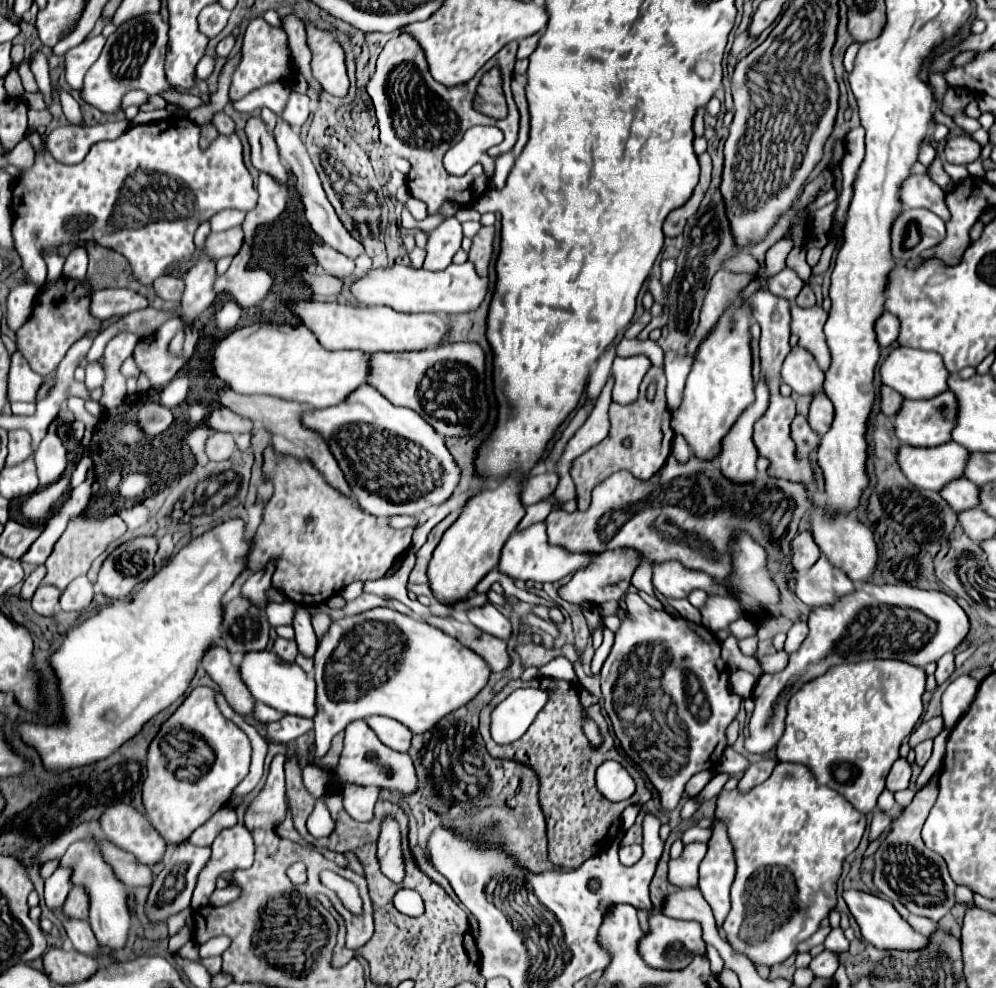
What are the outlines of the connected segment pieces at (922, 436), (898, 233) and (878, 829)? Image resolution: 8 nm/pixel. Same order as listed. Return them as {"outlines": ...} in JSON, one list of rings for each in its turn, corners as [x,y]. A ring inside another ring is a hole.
{"outlines":[[[[945,391],[933,399],[923,401],[911,401],[905,399],[901,411],[895,415],[895,431],[901,443],[907,443],[911,447],[937,447],[939,443],[951,441],[951,431],[955,429],[955,417],[959,413],[959,403],[953,395],[953,391]]],[[[905,209],[893,225],[891,249],[895,259],[919,257],[929,247],[943,241],[945,221],[927,209]]],[[[875,809],[873,821],[871,821],[871,837],[869,837],[869,839],[871,839],[871,841],[877,839],[889,823],[891,823],[891,815],[885,813],[885,811],[881,811],[881,809]]]]}

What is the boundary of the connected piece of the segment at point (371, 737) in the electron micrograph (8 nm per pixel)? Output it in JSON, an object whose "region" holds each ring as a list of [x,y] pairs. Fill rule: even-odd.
{"region":[[[353,721],[345,729],[345,747],[337,765],[337,777],[341,783],[355,783],[355,785],[377,785],[381,789],[399,791],[403,797],[409,797],[417,791],[417,775],[415,765],[411,763],[411,755],[399,753],[383,745],[371,727],[365,721]]]}

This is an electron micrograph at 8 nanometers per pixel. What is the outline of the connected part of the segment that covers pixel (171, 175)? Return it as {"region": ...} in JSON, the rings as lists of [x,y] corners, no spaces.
{"region":[[[167,117],[159,123],[129,127],[113,141],[95,143],[87,157],[77,165],[59,163],[43,143],[43,149],[35,151],[33,165],[29,169],[19,169],[21,175],[13,187],[13,239],[23,269],[31,281],[37,287],[46,282],[47,266],[43,253],[83,241],[109,247],[127,257],[133,277],[141,285],[153,285],[155,279],[165,275],[185,279],[189,271],[175,267],[175,263],[189,263],[193,259],[193,233],[199,223],[211,219],[223,209],[239,209],[247,213],[257,205],[259,197],[253,187],[253,177],[243,163],[243,147],[238,135],[219,134],[207,151],[199,149],[199,137],[201,127],[191,119]]]}

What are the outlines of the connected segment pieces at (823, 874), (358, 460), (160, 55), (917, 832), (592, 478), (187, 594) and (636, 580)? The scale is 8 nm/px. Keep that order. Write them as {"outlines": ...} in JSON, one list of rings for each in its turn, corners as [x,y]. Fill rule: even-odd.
{"outlines":[[[[777,763],[771,777],[747,795],[741,795],[737,789],[721,791],[715,815],[717,819],[727,819],[727,831],[737,857],[737,875],[731,885],[731,911],[723,923],[727,941],[735,953],[747,957],[755,967],[783,963],[795,953],[801,941],[819,929],[819,923],[837,905],[835,891],[843,861],[857,849],[867,819],[843,795],[819,785],[807,767],[797,763]]],[[[363,385],[353,391],[347,401],[335,407],[311,409],[303,415],[303,423],[325,437],[331,453],[345,473],[347,483],[353,489],[353,497],[359,499],[359,505],[375,517],[417,515],[429,507],[445,503],[459,485],[461,469],[455,463],[455,457],[449,453],[445,439],[415,411],[391,405],[375,387]]],[[[149,13],[145,17],[135,17],[107,39],[101,57],[85,75],[85,87],[81,97],[97,107],[103,113],[115,113],[121,107],[121,99],[131,89],[143,89],[149,95],[169,89],[165,81],[165,49],[167,49],[167,31],[169,25],[161,19],[159,13]]],[[[929,781],[921,791],[915,793],[913,801],[907,805],[905,813],[893,821],[893,831],[881,843],[875,853],[875,871],[873,883],[877,889],[891,901],[901,901],[913,915],[929,917],[933,921],[941,921],[949,909],[955,905],[955,881],[949,875],[947,863],[941,855],[933,853],[921,841],[921,827],[935,805],[939,785]]],[[[653,367],[645,375],[643,387],[647,389],[651,383],[657,385],[655,399],[653,401],[649,401],[647,397],[643,399],[643,389],[641,389],[637,403],[631,403],[631,405],[611,403],[611,407],[609,407],[609,419],[611,419],[609,435],[599,445],[591,447],[589,451],[585,451],[581,457],[575,459],[571,475],[573,475],[573,481],[575,481],[579,511],[589,507],[593,487],[597,483],[601,483],[603,479],[607,479],[609,475],[613,475],[615,471],[627,469],[639,479],[651,479],[663,467],[663,463],[667,461],[667,457],[671,453],[675,433],[673,433],[671,425],[669,425],[671,423],[671,411],[667,409],[667,403],[665,403],[665,377],[657,367]],[[625,439],[631,441],[629,447],[623,445]]],[[[231,519],[217,525],[173,555],[167,565],[155,573],[141,591],[133,595],[129,603],[111,603],[97,615],[85,619],[81,625],[69,629],[69,635],[65,637],[59,651],[51,655],[51,665],[61,679],[65,709],[63,725],[19,725],[23,741],[37,749],[49,771],[83,767],[109,757],[151,717],[155,717],[185,693],[205,649],[221,635],[221,597],[233,585],[235,577],[245,569],[245,557],[251,543],[243,539],[243,533],[245,525],[241,519]]],[[[639,567],[639,569],[633,573],[633,585],[635,585],[639,591],[645,591],[647,595],[655,597],[655,589],[653,589],[653,583],[651,583],[651,569],[649,569],[649,567]]]]}

